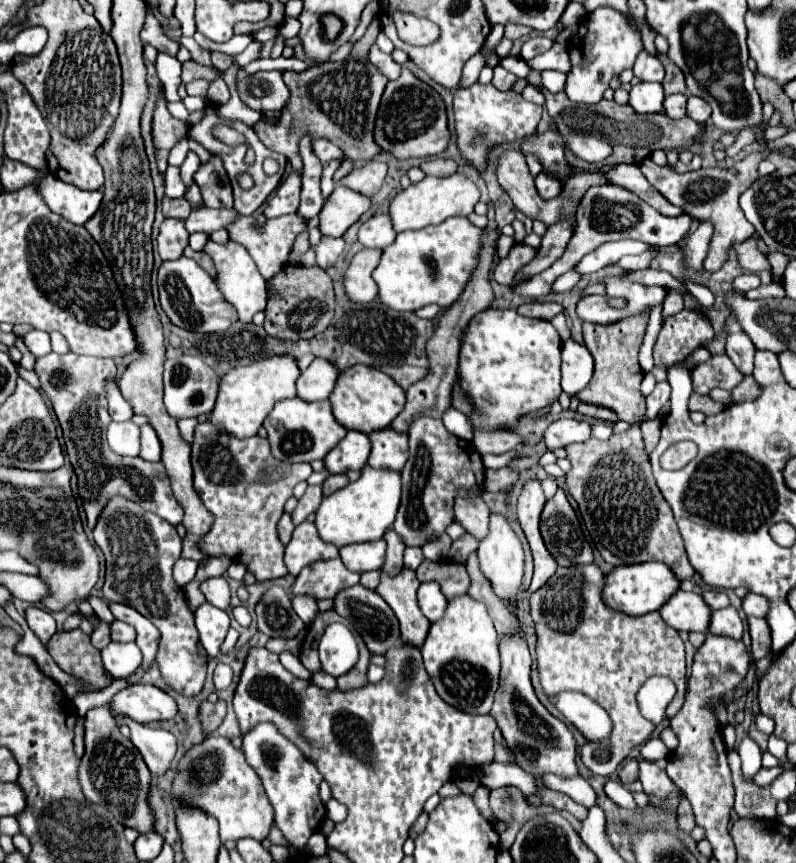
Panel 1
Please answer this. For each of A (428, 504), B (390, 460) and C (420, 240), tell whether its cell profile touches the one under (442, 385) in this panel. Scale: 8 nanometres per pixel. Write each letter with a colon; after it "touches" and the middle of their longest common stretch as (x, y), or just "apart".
A: touches (422, 416)
B: touches (397, 430)
C: touches (471, 272)

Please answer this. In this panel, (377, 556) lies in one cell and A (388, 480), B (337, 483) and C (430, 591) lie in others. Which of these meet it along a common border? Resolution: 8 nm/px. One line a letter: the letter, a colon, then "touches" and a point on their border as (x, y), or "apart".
A: touches (360, 542)
B: apart
C: apart

